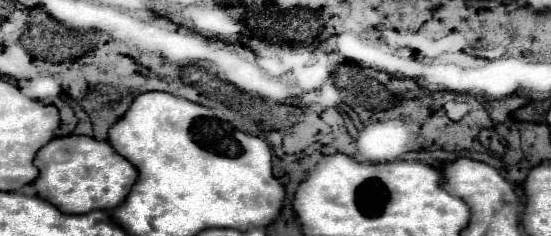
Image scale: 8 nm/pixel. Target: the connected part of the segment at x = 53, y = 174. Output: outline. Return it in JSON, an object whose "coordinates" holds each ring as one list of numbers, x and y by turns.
{"coordinates":[[61,136,53,138,47,146,43,146,35,158,35,166,39,168,39,178,35,180,35,190,41,198,51,202,53,206,59,206,65,214,87,214,91,210,115,210,123,200,129,196,133,184,139,178,139,170,121,154,115,152,115,148,109,142,101,142,89,136]]}

